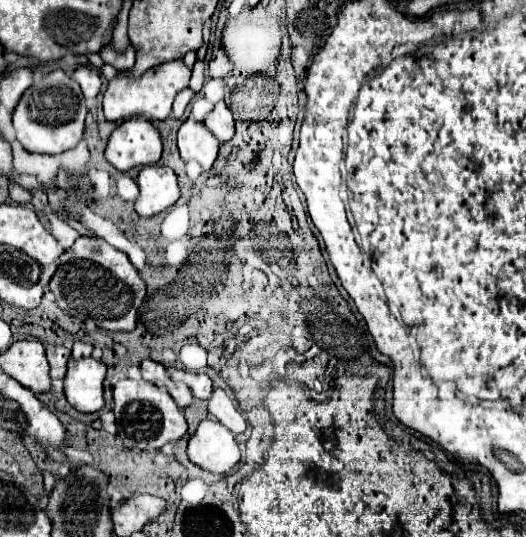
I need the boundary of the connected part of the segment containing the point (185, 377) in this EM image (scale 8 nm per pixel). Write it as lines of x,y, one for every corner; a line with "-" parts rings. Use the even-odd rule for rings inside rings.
176,369
172,373
172,381
186,383
192,389
196,399
210,399
210,395
214,391
212,381
210,381
210,377
206,373
188,373
184,369

